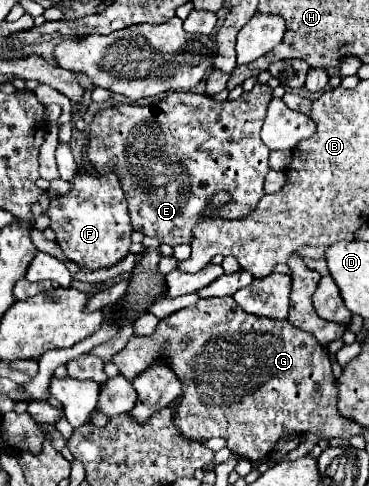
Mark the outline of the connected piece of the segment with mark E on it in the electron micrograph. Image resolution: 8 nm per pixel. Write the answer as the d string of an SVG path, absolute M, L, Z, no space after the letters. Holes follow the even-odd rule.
M255 84L253 90L243 92L237 100L223 102L195 92L171 92L167 98L151 106L113 102L105 110L99 110L91 120L87 156L97 172L99 168L113 168L117 174L129 202L133 230L173 248L179 244L191 244L193 228L203 220L205 212L213 212L225 220L245 218L255 210L265 194L263 180L269 172L269 148L261 142L259 130L271 98L271 88L267 84ZM221 190L229 192L231 200L219 210L211 210L211 198Z

